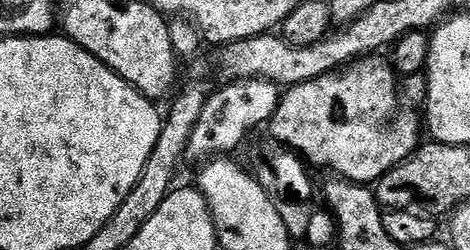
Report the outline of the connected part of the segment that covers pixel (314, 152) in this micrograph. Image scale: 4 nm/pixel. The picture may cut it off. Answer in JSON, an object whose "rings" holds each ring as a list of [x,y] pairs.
{"rings":[[[383,56],[361,57],[335,73],[327,73],[313,81],[291,86],[281,96],[280,106],[272,116],[271,140],[299,154],[309,166],[333,169],[337,178],[353,183],[375,183],[382,175],[386,175],[386,171],[413,156],[422,141],[422,121],[412,114],[415,112],[411,108],[402,107],[397,74],[393,66],[380,57]]]}

